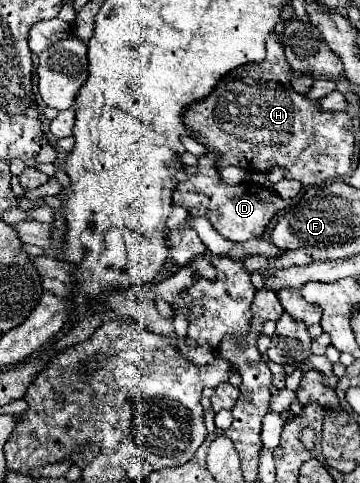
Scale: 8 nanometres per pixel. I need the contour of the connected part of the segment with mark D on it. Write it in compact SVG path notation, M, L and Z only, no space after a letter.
M207 153L205 157L199 159L197 167L185 167L187 181L179 183L177 189L173 191L173 203L185 207L191 215L205 217L217 229L217 233L221 233L229 241L245 243L253 237L261 237L273 215L285 209L289 201L281 199L277 193L267 191L259 185L247 185L247 183L225 185L217 175L215 159L217 157L213 153Z

